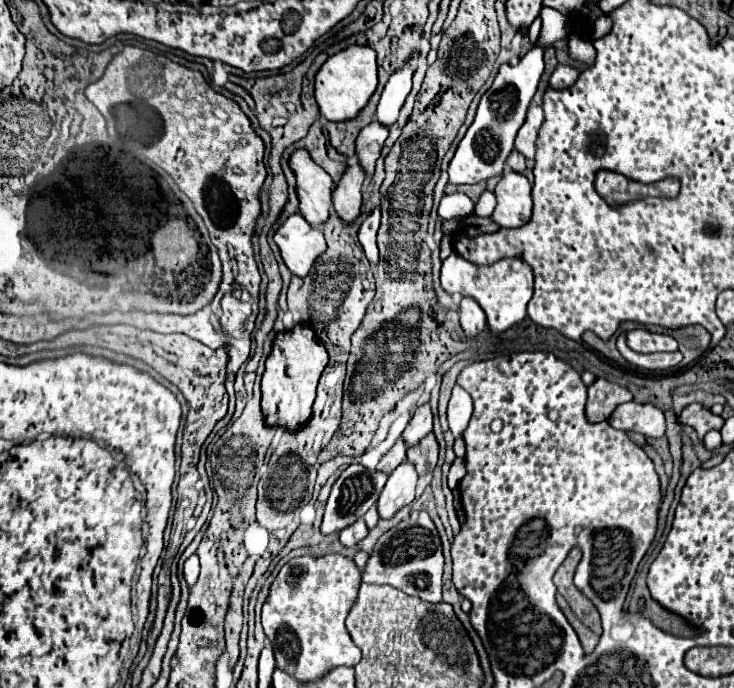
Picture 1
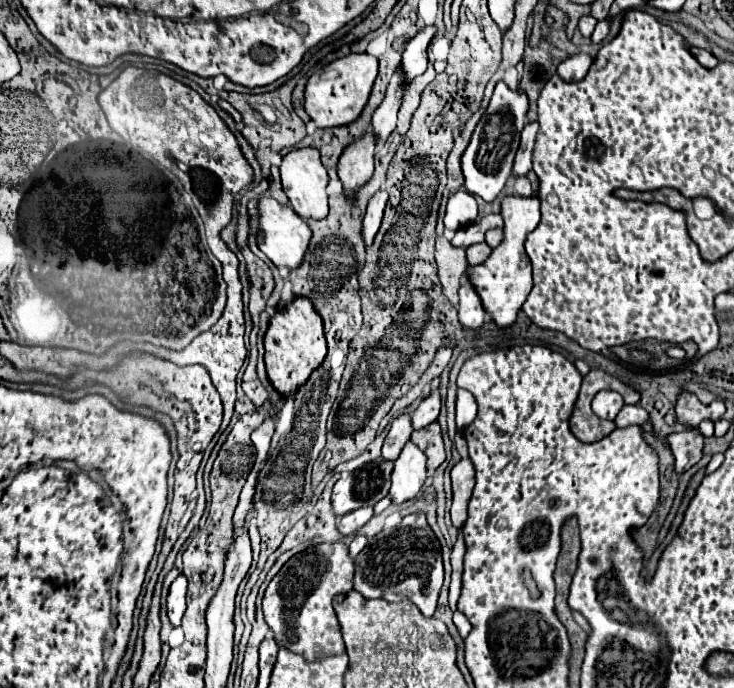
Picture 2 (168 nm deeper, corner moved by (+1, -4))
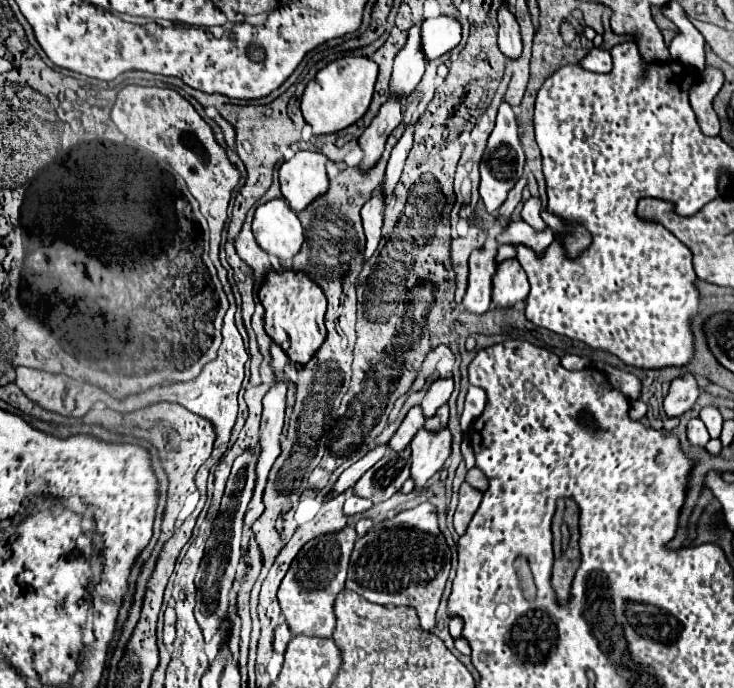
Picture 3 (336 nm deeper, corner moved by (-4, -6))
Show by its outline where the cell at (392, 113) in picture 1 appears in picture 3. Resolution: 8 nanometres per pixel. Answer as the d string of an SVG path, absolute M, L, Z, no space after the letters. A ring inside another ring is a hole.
M439 15L421 23L421 47L425 61L433 61L461 41L461 23L453 17Z

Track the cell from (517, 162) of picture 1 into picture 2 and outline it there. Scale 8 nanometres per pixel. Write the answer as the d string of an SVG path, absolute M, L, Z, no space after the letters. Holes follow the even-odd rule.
M514 177L514 189L516 189L516 195L522 195L522 197L532 197L534 195L528 177Z

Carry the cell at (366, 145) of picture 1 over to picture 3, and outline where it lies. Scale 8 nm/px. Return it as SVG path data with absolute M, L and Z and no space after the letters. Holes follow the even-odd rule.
M415 25L409 31L407 45L395 57L391 75L391 95L395 97L399 95L399 99L405 101L419 85L423 73L425 73L425 59L423 53L419 51L419 25Z

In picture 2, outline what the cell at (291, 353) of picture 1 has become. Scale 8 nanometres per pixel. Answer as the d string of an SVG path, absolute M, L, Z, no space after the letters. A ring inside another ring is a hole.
M294 297L288 305L284 305L280 311L276 311L274 317L270 317L268 331L264 335L264 349L266 349L264 361L266 361L268 379L272 381L272 385L278 393L288 395L308 381L310 373L326 357L326 339L324 339L322 317L318 317L318 311L314 309L314 305L308 297Z

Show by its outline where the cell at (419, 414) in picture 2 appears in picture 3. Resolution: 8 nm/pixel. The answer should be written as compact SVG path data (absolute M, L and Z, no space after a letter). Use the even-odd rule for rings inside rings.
M437 379L437 381L429 387L427 395L423 397L423 403L421 403L423 415L425 415L425 417L435 415L437 409L439 409L443 403L447 403L447 399L451 397L451 393L453 393L453 379Z

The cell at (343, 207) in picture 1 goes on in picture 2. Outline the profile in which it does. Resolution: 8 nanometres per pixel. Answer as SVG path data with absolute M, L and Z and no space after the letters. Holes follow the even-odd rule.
M368 131L344 149L344 153L338 161L338 177L344 185L346 195L356 193L372 177L376 141L378 141L378 137L374 137L374 133Z

